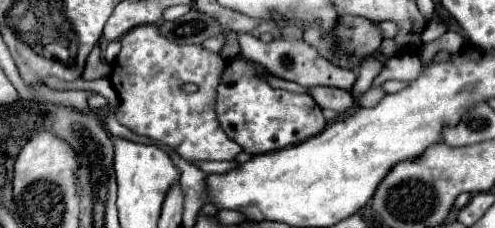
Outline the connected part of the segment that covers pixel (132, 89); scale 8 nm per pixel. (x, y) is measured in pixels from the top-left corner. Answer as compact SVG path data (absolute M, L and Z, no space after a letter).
M152 24L132 28L120 42L122 50L114 62L110 80L120 100L114 116L122 126L138 136L170 146L186 162L234 160L242 152L242 148L222 132L214 116L214 94L222 68L226 66L220 54L208 52L200 44L174 44Z

